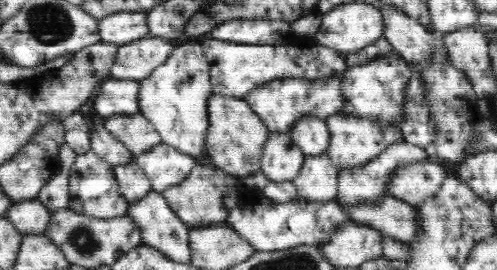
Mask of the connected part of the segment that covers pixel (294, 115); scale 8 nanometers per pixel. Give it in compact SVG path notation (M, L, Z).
M330 77L326 81L308 81L306 79L274 80L266 85L252 89L244 100L252 106L254 113L271 132L288 132L292 125L302 117L316 117L326 121L328 117L342 112L345 97L341 90L341 77Z

